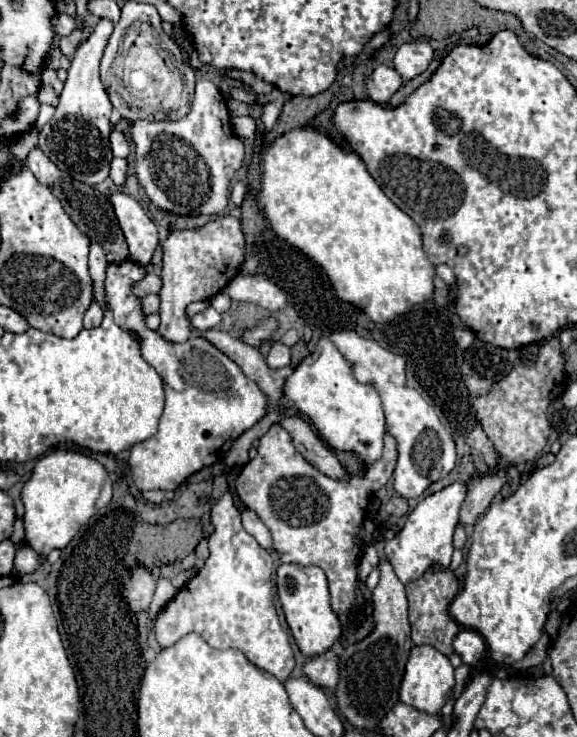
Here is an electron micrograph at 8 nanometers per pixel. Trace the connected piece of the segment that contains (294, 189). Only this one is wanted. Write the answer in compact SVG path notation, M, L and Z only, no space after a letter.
M313 128L285 132L263 156L261 198L269 228L277 232L281 240L313 258L327 272L335 294L343 302L363 310L373 322L391 322L411 306L431 300L435 266L427 260L421 248L419 226L385 196L357 154L343 152Z

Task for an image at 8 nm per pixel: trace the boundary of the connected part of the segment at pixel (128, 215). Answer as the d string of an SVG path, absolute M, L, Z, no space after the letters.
M125 192L111 194L111 204L115 208L121 230L127 238L131 260L145 266L151 262L151 256L157 248L157 226L139 206L139 202Z

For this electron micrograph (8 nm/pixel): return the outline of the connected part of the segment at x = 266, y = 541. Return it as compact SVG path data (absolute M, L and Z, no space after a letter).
M243 510L241 512L241 520L243 520L243 528L265 548L265 550L271 550L273 548L273 540L271 540L271 534L267 530L267 526L259 520L259 516L251 510Z

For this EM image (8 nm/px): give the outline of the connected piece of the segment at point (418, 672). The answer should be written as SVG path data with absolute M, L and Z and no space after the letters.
M421 644L413 646L409 652L409 660L405 666L405 674L399 688L399 700L419 712L425 714L439 714L443 704L451 698L455 680L453 680L453 666L445 654L441 654L437 648Z

